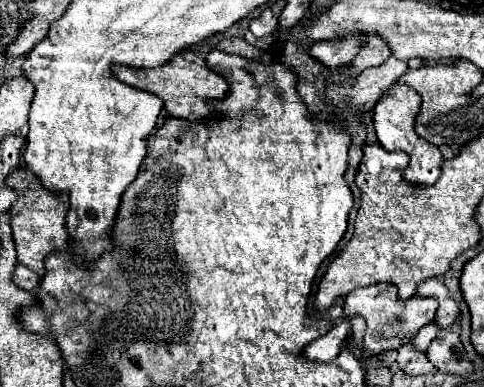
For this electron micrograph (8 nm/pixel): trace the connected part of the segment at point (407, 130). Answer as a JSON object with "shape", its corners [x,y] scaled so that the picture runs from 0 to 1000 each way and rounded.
{"shape":[[[814,217],[810,233],[789,248],[781,258],[781,269],[773,274],[773,331],[777,331],[777,351],[785,362],[785,372],[798,382],[798,388],[831,388],[847,403],[847,419],[835,439],[835,465],[851,481],[893,481],[901,475],[901,460],[913,450],[913,398],[909,388],[888,372],[884,362],[868,357],[860,341],[855,341],[855,305],[864,295],[864,279],[868,279],[868,248],[847,233],[843,222],[826,222],[826,217]]]}

